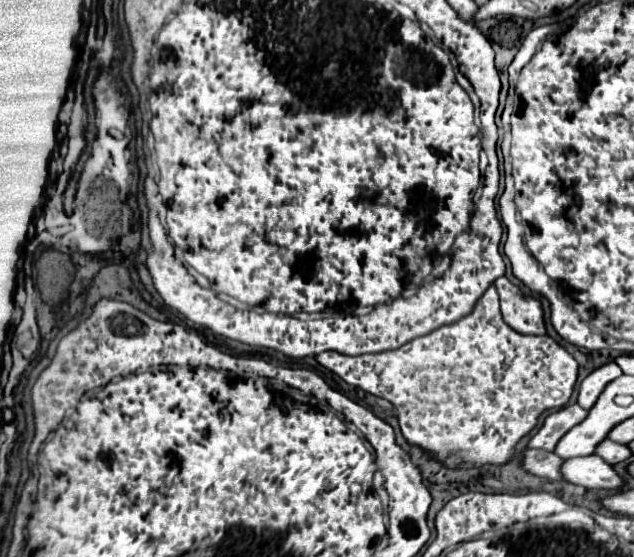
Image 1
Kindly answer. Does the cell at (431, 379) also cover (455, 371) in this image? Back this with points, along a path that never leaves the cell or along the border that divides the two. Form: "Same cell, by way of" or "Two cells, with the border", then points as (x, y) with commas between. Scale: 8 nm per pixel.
Same cell, by way of (449, 377)

